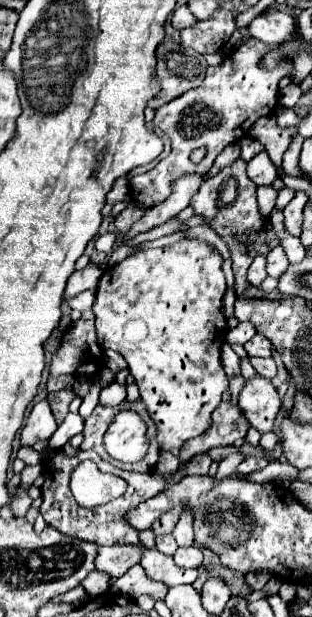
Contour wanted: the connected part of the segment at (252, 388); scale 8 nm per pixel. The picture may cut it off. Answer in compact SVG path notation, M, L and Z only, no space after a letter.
M255 375L253 379L245 381L243 389L239 391L239 407L243 409L251 427L259 433L267 433L275 427L281 399L269 379Z

